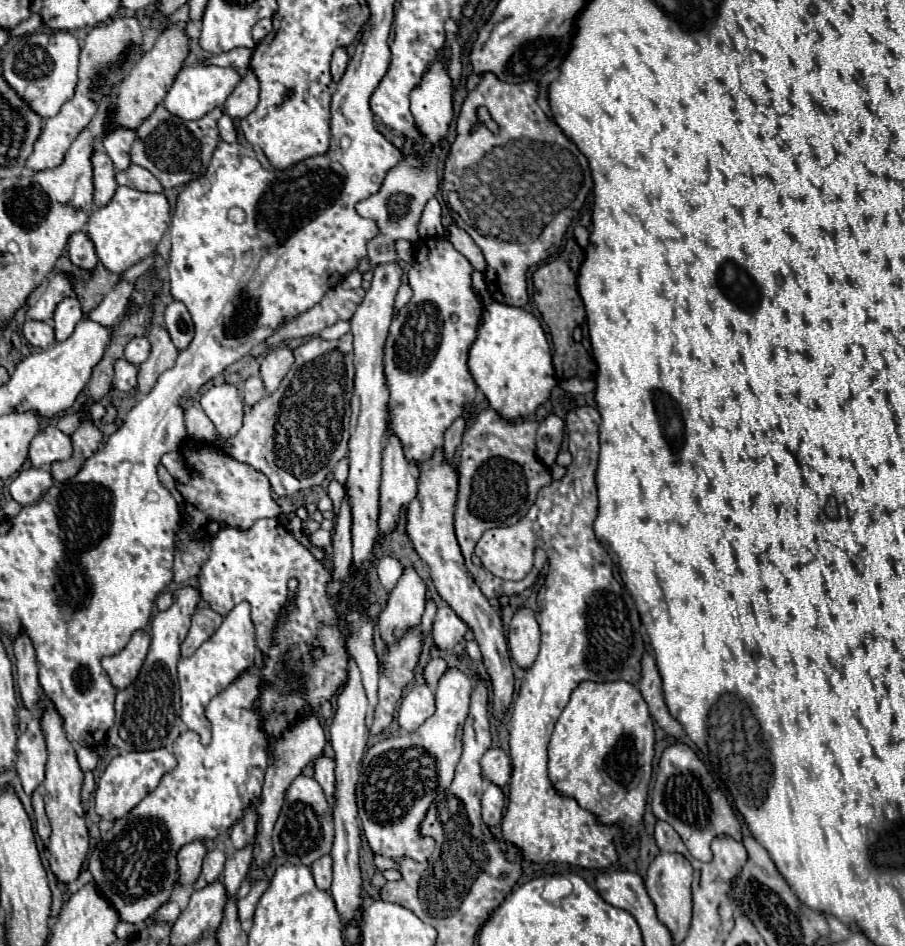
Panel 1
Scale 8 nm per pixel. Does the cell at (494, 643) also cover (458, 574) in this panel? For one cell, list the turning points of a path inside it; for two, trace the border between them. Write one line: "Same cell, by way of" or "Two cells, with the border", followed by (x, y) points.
Same cell, by way of (484, 640), (475, 624), (463, 588)

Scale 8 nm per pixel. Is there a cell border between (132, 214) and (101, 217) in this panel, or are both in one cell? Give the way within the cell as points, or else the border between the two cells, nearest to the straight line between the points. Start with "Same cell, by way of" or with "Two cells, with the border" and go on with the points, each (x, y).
Same cell, by way of (119, 226)

